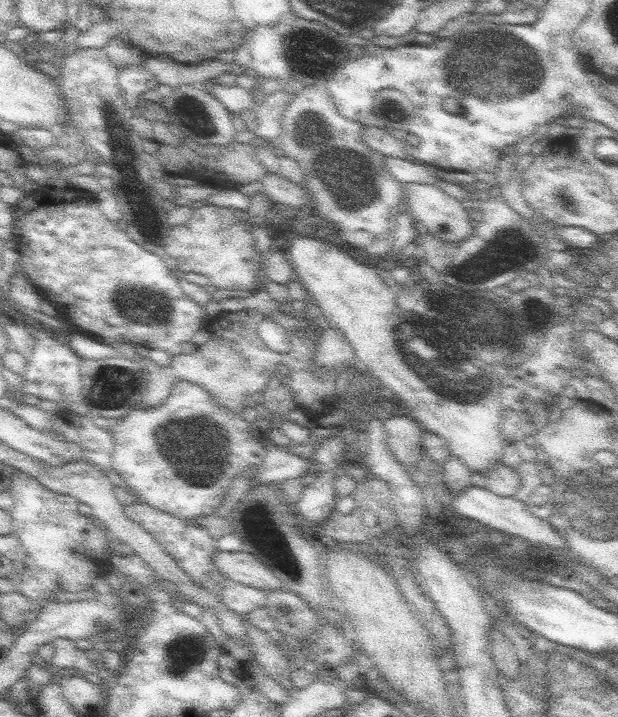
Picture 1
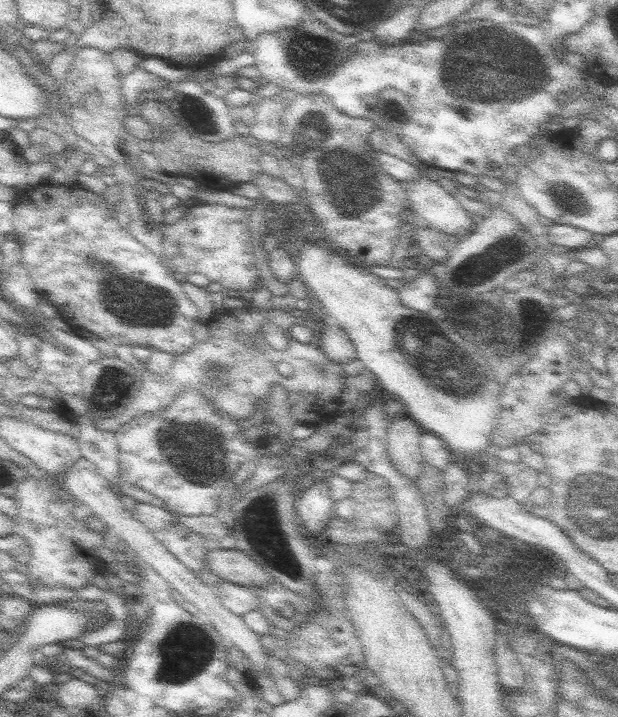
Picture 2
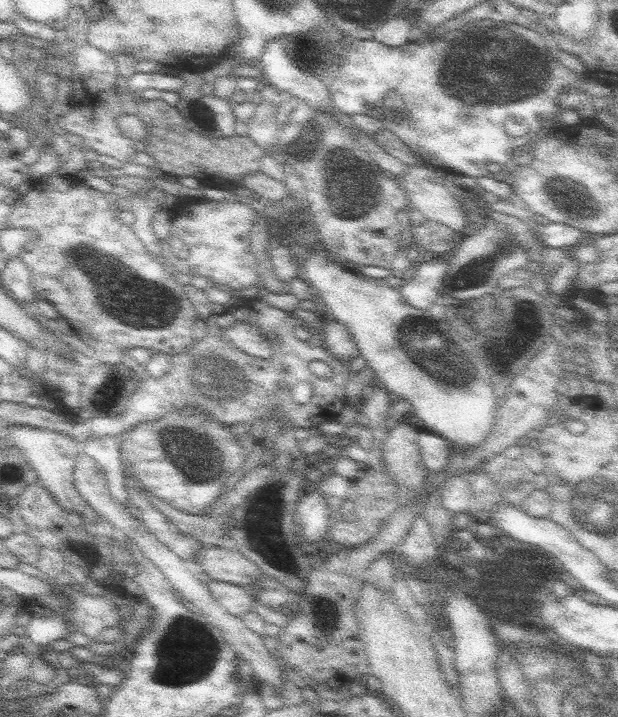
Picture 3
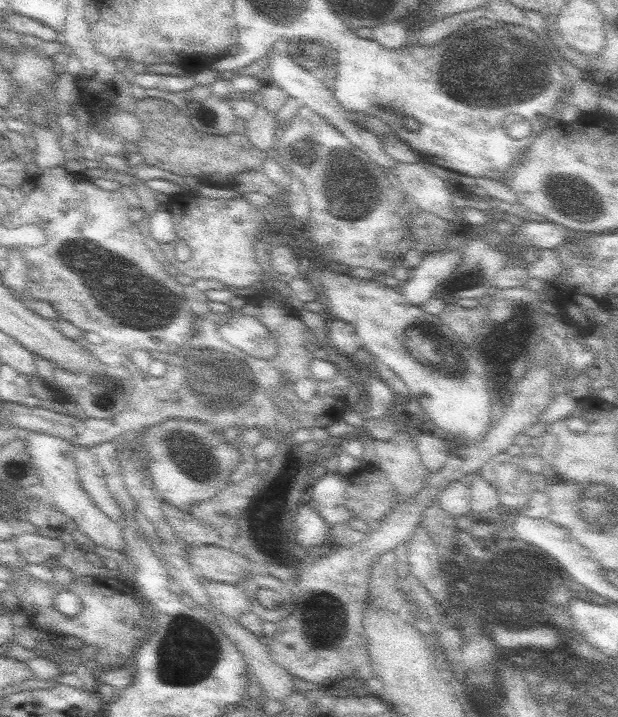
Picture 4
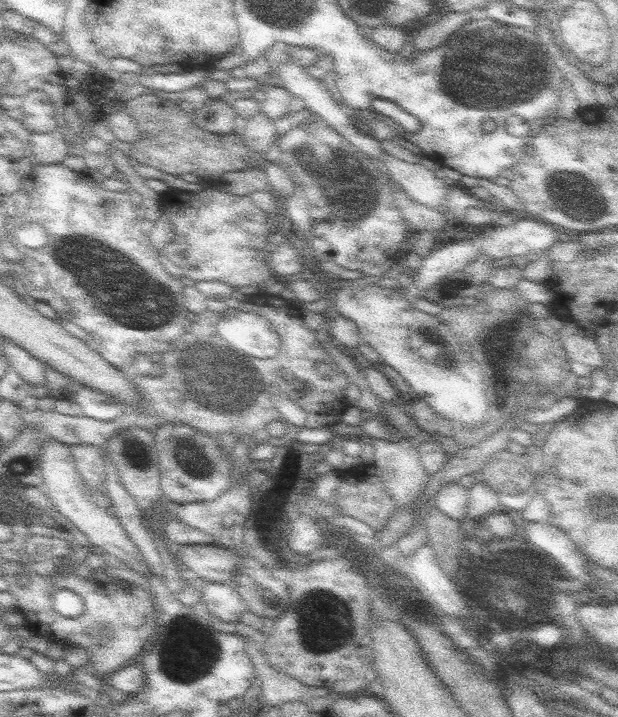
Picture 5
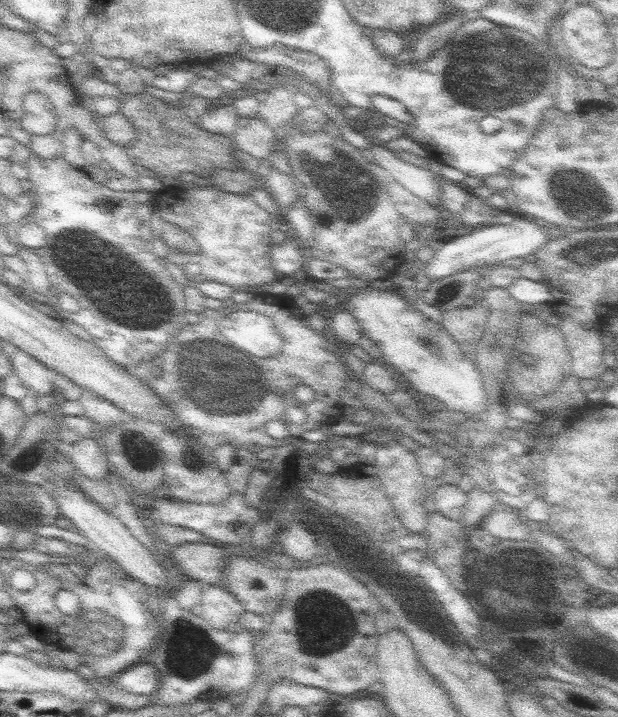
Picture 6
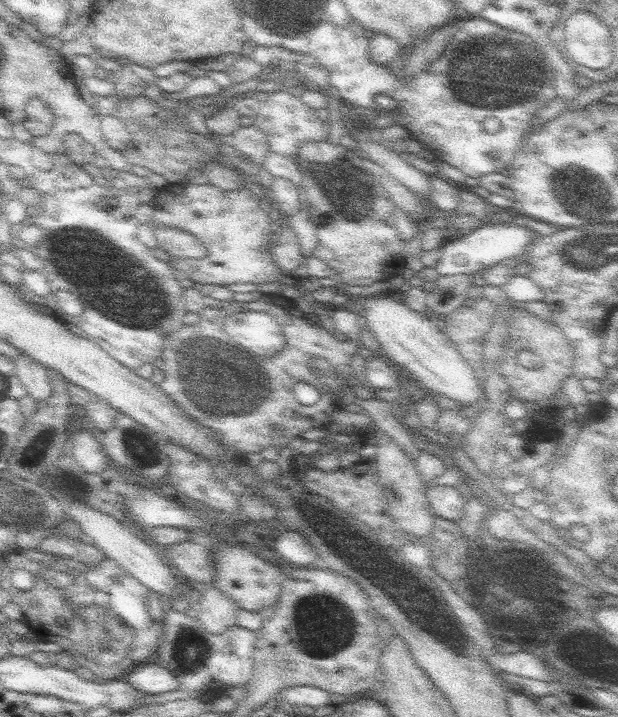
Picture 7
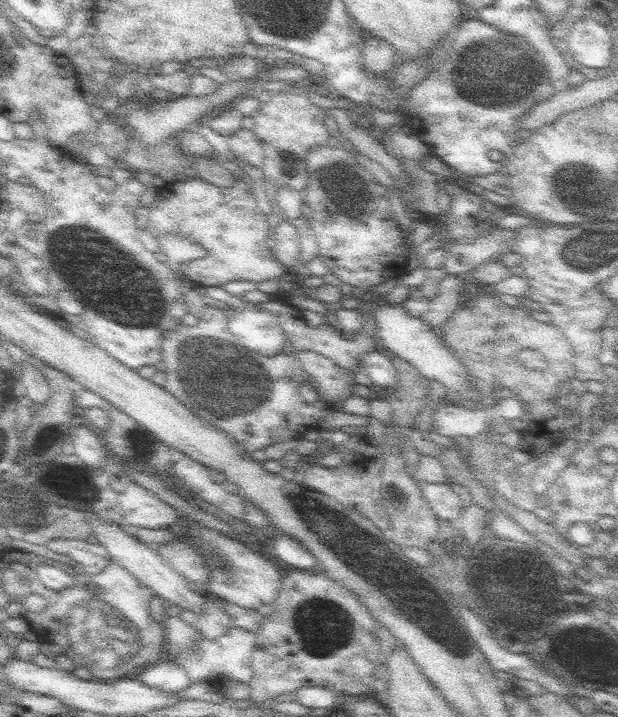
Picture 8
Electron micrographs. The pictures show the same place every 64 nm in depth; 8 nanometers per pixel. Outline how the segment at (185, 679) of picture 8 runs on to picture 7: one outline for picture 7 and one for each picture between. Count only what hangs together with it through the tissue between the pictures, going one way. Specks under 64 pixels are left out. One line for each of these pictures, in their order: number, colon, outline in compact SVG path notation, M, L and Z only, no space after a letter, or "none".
7: M147 662L145 666L129 672L129 676L125 676L125 680L131 688L137 688L137 690L149 692L149 694L171 692L181 686L175 672L169 672L163 664L155 664L155 662Z

